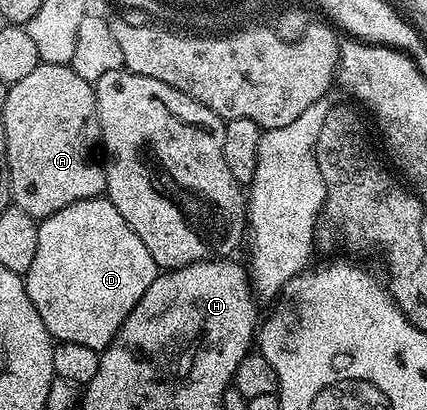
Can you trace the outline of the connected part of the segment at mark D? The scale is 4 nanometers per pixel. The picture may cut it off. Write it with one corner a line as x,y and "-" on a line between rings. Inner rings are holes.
107,197
83,199
58,213
48,216
38,229
38,250
34,253
34,265
23,276
24,287
28,290
42,325
52,334
53,340
74,345
87,345
89,349
103,352
112,344
113,337
120,332
126,317
138,305
142,293
150,289
156,280
158,268
150,249
142,245
138,233
126,225
122,213

